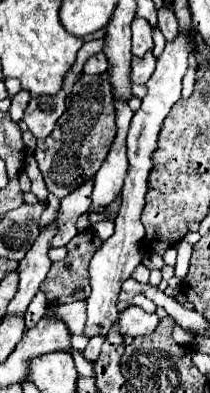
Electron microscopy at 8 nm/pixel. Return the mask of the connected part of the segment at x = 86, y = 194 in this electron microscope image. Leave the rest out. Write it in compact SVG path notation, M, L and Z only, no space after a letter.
M89 179L61 201L59 229L57 229L57 235L51 241L51 247L63 247L75 237L77 219L81 215L85 215L91 207L91 189L93 189L93 181Z

